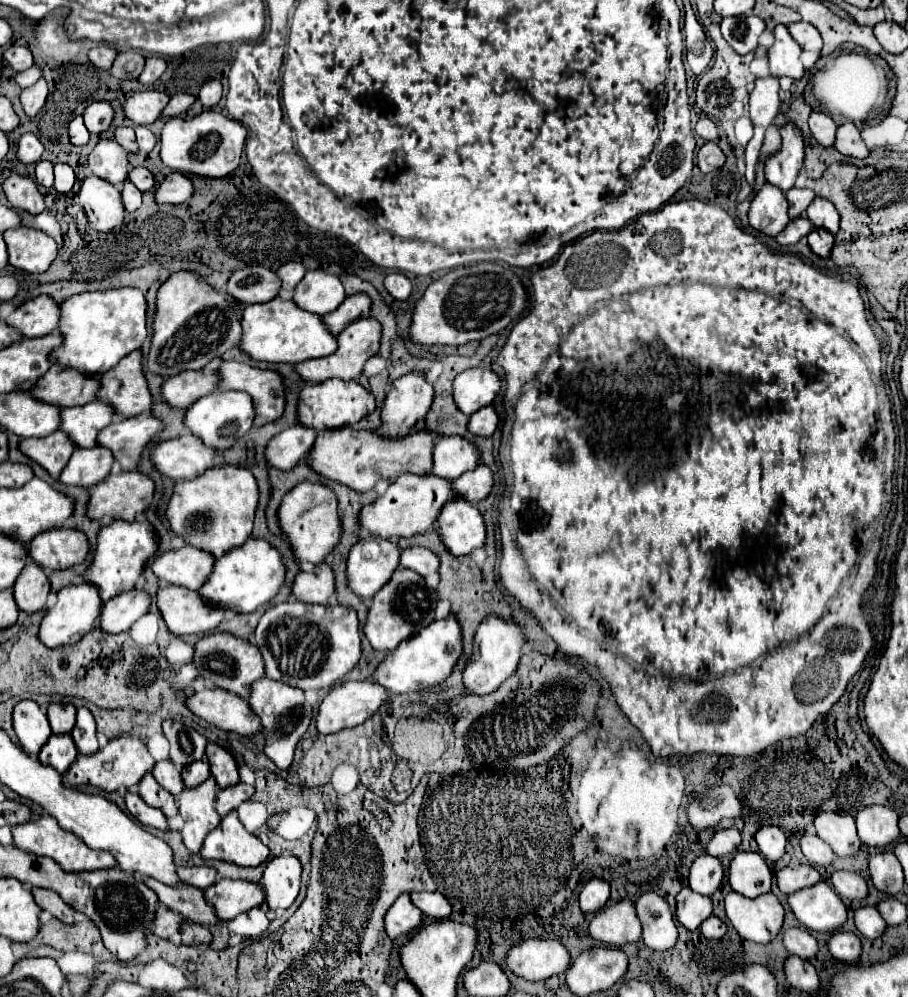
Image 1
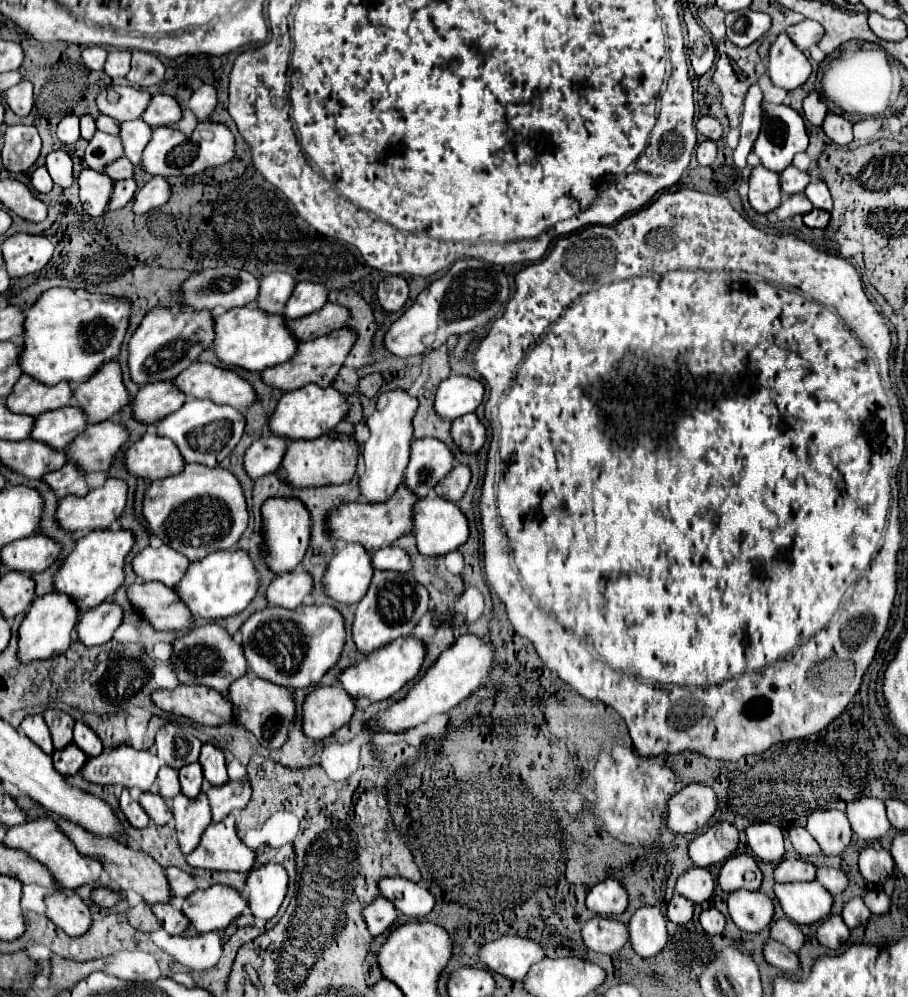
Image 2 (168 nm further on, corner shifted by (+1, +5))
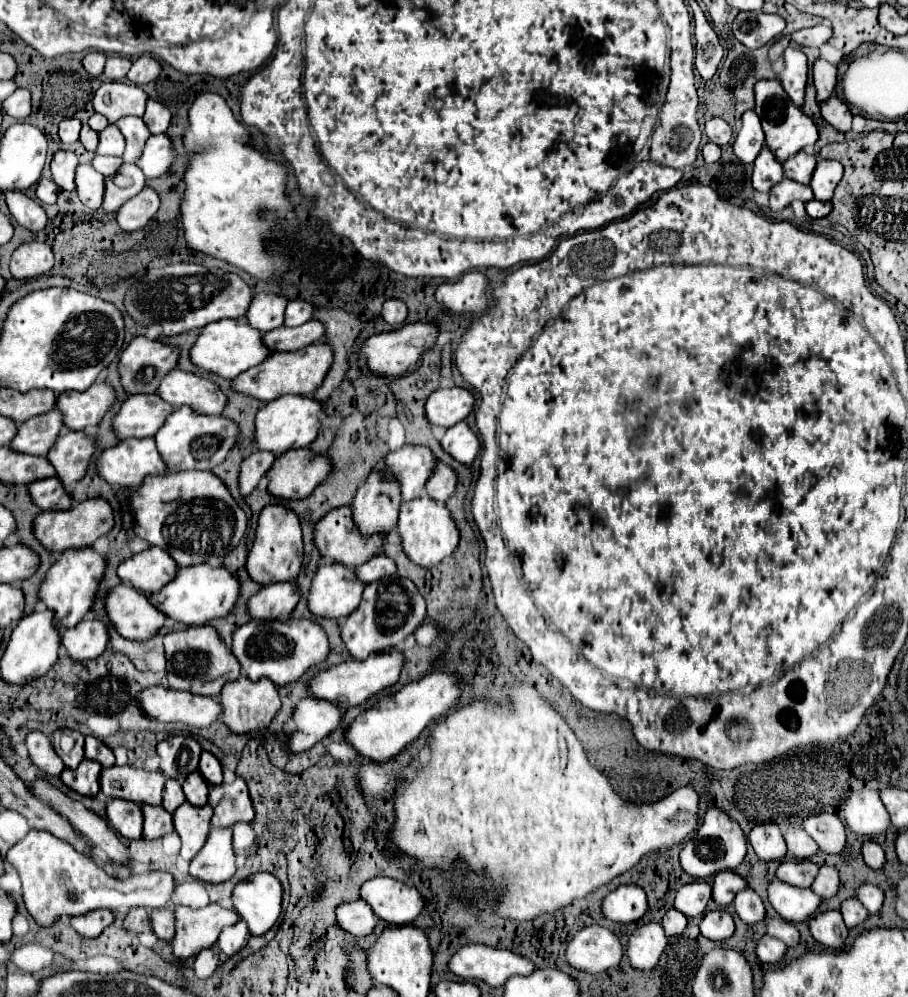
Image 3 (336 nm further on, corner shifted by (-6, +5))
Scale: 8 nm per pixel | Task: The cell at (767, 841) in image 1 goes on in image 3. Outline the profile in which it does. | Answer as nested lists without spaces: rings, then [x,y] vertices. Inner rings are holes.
[[[764,823],[764,825],[756,825],[750,831],[752,847],[758,855],[758,859],[762,861],[780,861],[786,855],[786,843],[784,843],[784,835],[778,829],[778,825],[774,823]]]

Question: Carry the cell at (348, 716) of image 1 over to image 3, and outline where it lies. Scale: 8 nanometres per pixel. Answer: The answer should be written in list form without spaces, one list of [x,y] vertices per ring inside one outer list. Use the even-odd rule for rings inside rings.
[[[312,697],[302,699],[294,711],[298,731],[288,739],[286,749],[292,753],[310,749],[320,739],[328,737],[336,727],[340,727],[342,717],[344,711],[342,707],[336,707],[336,703],[324,703],[324,699],[316,701]]]

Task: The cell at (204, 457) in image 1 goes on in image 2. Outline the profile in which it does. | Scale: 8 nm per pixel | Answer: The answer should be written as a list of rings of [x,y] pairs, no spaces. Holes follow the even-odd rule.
[[[145,433],[137,443],[133,443],[123,453],[123,465],[131,475],[149,481],[177,475],[177,471],[185,467],[173,441],[155,433]]]

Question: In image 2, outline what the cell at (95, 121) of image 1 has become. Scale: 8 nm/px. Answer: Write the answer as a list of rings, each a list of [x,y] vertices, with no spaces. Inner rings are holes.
[[[83,115],[83,117],[81,117],[81,137],[83,137],[85,141],[89,141],[95,131],[97,131],[95,119],[93,119],[91,115]]]

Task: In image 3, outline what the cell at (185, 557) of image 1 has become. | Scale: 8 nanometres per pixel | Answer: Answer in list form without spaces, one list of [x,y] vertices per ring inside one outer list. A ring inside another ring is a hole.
[[[150,547],[142,553],[136,553],[118,567],[120,579],[144,593],[162,591],[162,587],[166,587],[176,577],[176,573],[176,561],[160,547]]]

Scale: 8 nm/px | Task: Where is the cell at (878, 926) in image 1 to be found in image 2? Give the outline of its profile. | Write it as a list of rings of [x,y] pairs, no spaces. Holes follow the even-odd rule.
[[[853,897],[851,901],[845,903],[845,907],[841,911],[841,917],[843,917],[843,921],[845,921],[845,925],[849,929],[855,929],[857,925],[863,925],[871,917],[871,913],[865,907],[865,903],[863,903],[861,897]]]

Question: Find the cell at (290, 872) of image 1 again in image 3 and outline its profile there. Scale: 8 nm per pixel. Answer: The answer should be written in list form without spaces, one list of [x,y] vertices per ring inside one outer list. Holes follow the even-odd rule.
[[[254,873],[236,885],[232,907],[246,919],[252,935],[264,935],[282,913],[282,893],[282,883],[272,873]]]

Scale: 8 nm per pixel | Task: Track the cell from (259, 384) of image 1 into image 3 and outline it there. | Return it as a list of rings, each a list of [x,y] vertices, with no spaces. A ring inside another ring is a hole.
[[[174,369],[164,377],[158,395],[174,407],[192,405],[196,411],[206,415],[222,415],[224,399],[228,399],[212,379],[180,369]]]

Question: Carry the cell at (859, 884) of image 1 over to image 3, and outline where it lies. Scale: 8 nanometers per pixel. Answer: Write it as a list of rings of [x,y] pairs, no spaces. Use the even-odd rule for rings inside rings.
[[[820,867],[818,877],[812,883],[812,891],[818,893],[824,899],[830,899],[838,893],[840,889],[840,877],[838,877],[838,869],[834,867]]]

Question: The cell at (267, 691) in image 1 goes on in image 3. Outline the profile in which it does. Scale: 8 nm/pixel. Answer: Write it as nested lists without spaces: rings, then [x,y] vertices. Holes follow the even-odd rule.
[[[242,675],[236,681],[230,681],[224,685],[220,693],[220,703],[222,703],[222,715],[220,719],[234,731],[234,733],[250,733],[250,731],[260,731],[270,727],[272,719],[282,707],[282,701],[278,697],[278,689],[270,679],[258,679],[250,681],[246,675]]]

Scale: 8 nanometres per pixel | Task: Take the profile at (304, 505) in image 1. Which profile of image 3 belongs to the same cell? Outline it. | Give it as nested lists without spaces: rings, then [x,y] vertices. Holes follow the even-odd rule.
[[[268,505],[262,509],[258,519],[258,531],[254,545],[248,553],[246,569],[254,581],[260,585],[270,585],[278,581],[294,581],[304,559],[304,545],[302,545],[302,529],[300,519],[296,519],[292,509],[282,505]]]

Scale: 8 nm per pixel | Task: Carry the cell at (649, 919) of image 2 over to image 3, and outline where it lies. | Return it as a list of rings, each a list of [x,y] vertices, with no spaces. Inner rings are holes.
[[[646,923],[646,925],[640,925],[632,935],[630,935],[630,941],[628,941],[628,957],[630,957],[630,963],[632,967],[636,969],[642,969],[642,971],[648,971],[652,969],[664,947],[668,945],[668,939],[664,935],[664,927],[662,923]]]

